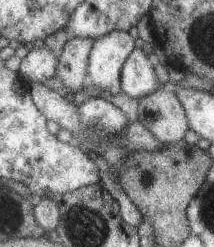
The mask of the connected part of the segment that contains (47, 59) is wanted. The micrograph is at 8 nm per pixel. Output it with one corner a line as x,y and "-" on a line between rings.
45,45
38,48
31,48
26,57
20,61
17,71
21,79
30,79
31,82
41,82
50,78
55,73
57,58

